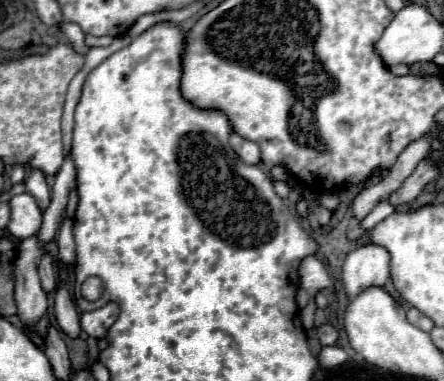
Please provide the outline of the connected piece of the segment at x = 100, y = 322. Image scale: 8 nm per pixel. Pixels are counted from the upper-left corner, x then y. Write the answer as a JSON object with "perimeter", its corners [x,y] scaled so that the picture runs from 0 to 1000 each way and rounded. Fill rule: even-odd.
{"perimeter":[[[248,790],[248,795],[239,795],[234,806],[225,806],[225,811],[216,811],[216,816],[185,822],[185,827],[180,827],[180,858],[185,858],[185,869],[194,869],[203,885],[225,890],[225,885],[239,879],[239,869],[248,864],[248,853],[261,843],[266,822],[270,822],[270,806],[266,806],[257,790]]]}

